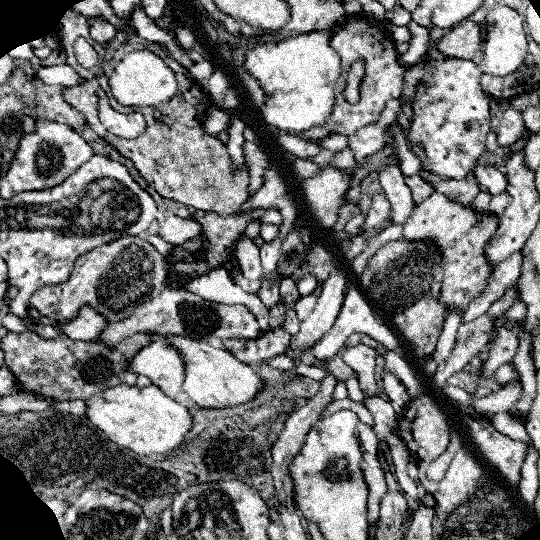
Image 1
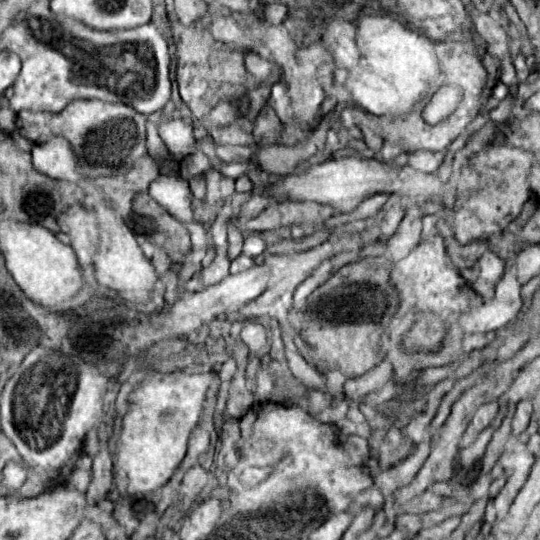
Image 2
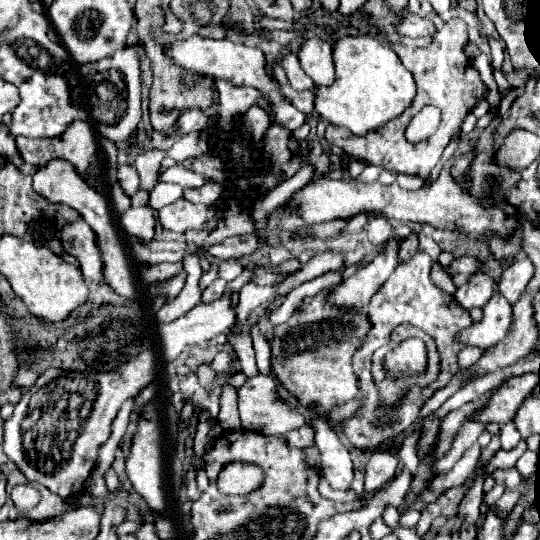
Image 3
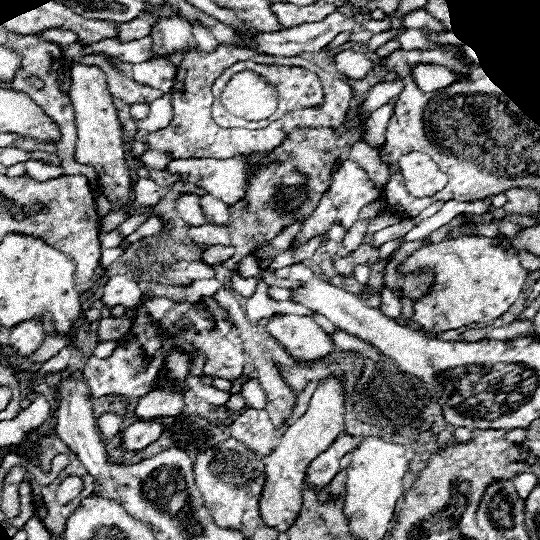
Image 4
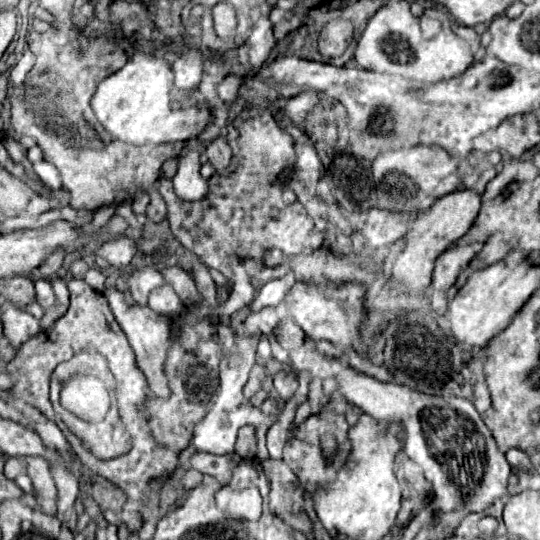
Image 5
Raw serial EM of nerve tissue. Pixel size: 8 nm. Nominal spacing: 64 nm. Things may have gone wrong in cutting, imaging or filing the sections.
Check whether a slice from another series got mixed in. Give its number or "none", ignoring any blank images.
none

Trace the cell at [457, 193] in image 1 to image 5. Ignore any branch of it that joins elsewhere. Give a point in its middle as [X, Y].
[19, 291]

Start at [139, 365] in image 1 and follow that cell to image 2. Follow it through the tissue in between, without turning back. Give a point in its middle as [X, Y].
[80, 222]

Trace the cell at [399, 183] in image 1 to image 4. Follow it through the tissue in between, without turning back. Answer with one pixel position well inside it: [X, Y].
[227, 178]

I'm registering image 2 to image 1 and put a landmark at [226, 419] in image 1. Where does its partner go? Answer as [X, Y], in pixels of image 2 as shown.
[115, 315]

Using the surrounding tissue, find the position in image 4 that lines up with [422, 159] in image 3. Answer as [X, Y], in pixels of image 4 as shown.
[66, 189]

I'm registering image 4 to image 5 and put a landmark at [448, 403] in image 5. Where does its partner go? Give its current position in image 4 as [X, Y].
[440, 405]

